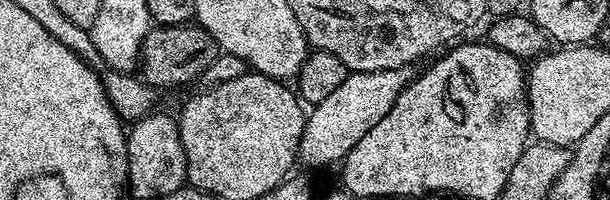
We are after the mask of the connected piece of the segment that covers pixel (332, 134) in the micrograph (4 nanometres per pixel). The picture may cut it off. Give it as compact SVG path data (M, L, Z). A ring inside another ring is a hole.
M408 69L384 70L383 72L359 72L350 73L327 100L316 103L308 111L303 136L301 137L301 149L299 151L300 161L306 162L309 166L329 166L340 164L345 157L395 108L395 100L405 91L411 81L411 74Z

